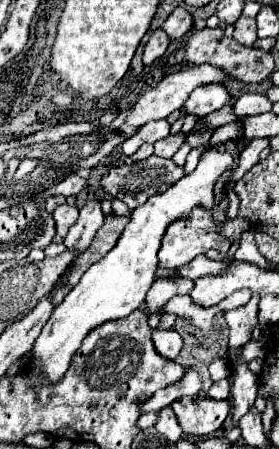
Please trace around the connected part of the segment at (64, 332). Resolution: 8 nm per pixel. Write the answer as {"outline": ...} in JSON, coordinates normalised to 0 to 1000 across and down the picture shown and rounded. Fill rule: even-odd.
{"outline":[[[785,323],[749,327],[699,372],[692,385],[627,403],[599,425],[541,434],[505,461],[477,465],[470,492],[455,497],[448,514],[434,519],[419,546],[348,586],[333,586],[290,617],[290,626],[247,648],[226,675],[183,697],[176,715],[161,719],[147,746],[118,768],[118,804],[154,822],[154,840],[176,853],[219,844],[240,826],[262,786],[283,777],[297,751],[341,733],[348,724],[405,710],[434,710],[484,693],[520,653],[556,626],[563,599],[563,559],[577,550],[577,532],[613,497],[634,488],[677,483],[699,461],[728,461],[763,470],[771,465],[771,408],[778,399],[835,372],[835,345],[821,336],[785,336]]]}

